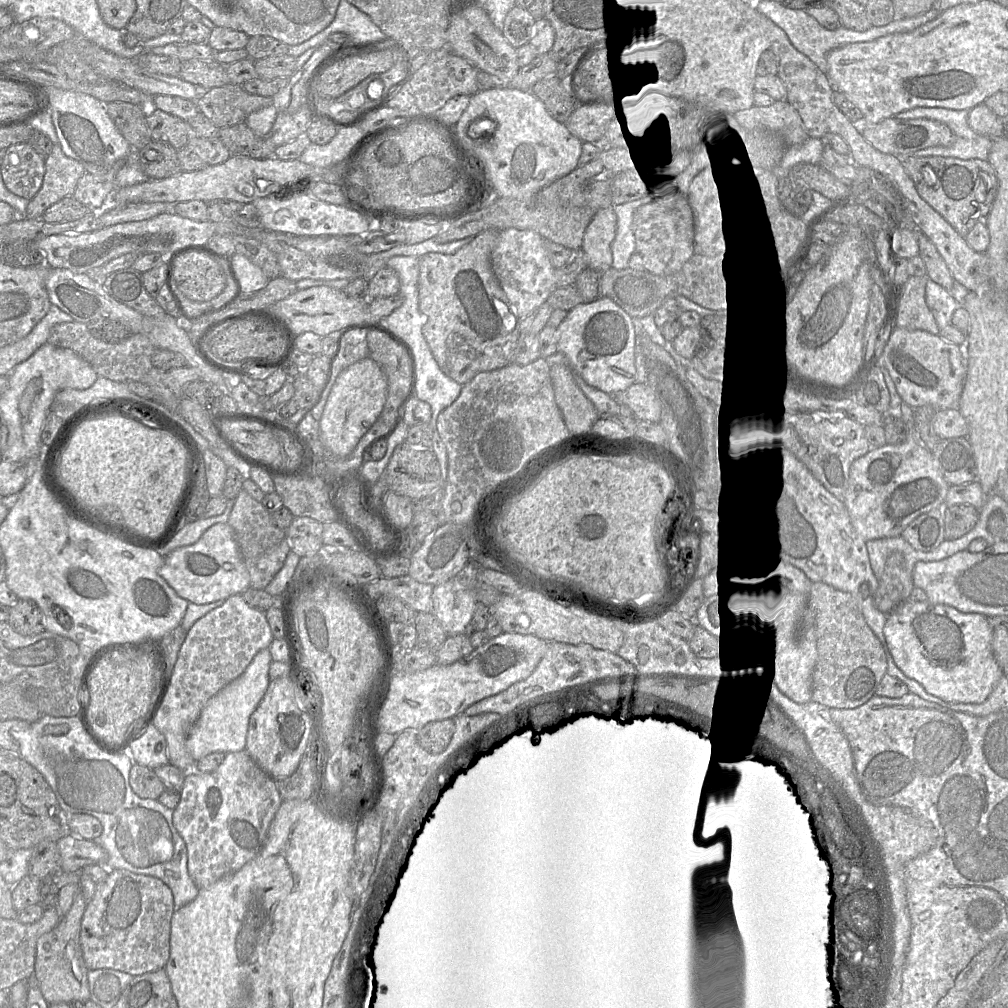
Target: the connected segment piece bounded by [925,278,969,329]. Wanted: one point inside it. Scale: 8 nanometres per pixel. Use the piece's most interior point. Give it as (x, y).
(942, 303)

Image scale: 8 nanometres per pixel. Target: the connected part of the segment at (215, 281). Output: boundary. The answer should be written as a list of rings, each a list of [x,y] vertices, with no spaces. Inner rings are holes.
[[[189,251],[173,264],[172,282],[189,300],[206,302],[217,297],[227,286],[226,272],[206,254]]]

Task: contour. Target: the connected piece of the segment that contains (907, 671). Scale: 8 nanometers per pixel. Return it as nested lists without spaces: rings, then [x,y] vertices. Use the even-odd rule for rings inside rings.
[[[907,600],[887,615],[884,634],[896,666],[910,679],[920,683],[927,693],[948,702],[982,703],[1003,676],[992,650],[989,618],[979,613],[963,613],[941,604]]]

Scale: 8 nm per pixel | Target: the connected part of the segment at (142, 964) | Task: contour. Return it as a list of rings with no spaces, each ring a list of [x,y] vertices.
[[[121,869],[110,870],[105,881],[96,884],[93,898],[87,903],[82,917],[80,946],[87,969],[113,969],[132,976],[165,969],[170,956],[174,912],[172,892],[160,879]]]

